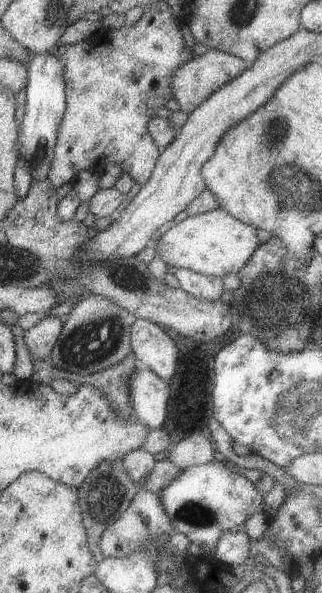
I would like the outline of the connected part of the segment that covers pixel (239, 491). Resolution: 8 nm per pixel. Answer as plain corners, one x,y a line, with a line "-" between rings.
216,458
205,464
187,467
156,493
170,518
173,531
183,533
191,543
204,545
209,558
214,557
214,547
222,531
240,531
249,515
263,512
264,493
256,490
252,481
230,471
224,464
221,458

